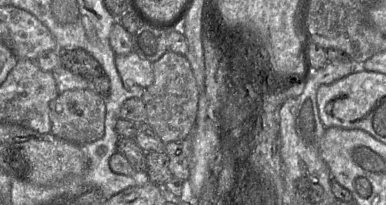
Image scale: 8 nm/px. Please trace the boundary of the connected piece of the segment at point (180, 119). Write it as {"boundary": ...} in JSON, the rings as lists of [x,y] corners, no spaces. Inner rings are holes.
{"boundary":[[[167,51],[153,63],[153,83],[144,90],[142,101],[147,111],[147,123],[164,144],[182,142],[195,126],[199,88],[185,56]]]}

